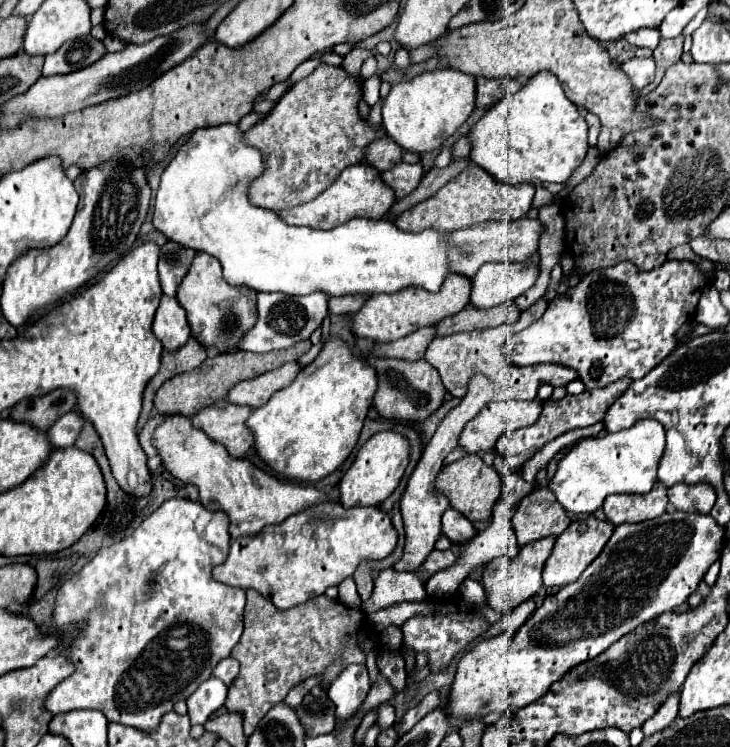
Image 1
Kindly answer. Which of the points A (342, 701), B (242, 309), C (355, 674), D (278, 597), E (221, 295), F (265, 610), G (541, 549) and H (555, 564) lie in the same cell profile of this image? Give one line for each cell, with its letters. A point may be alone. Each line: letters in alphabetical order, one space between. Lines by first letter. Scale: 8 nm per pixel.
A C
B E
D
F
G
H

